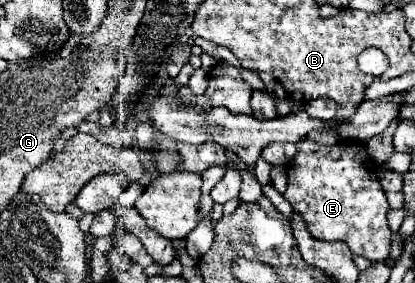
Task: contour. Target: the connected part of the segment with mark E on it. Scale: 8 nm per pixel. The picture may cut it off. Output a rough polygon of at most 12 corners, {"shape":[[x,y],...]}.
{"shape":[[299,141],[283,197],[321,241],[385,261],[389,203],[363,145]]}

